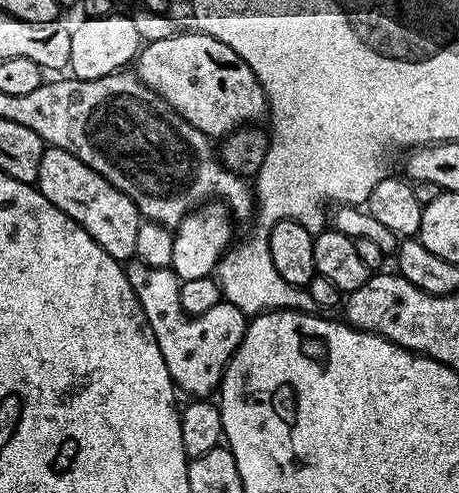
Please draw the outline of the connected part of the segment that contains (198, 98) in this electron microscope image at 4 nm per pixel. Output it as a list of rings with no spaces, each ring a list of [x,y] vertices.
[[[166,35],[145,44],[138,53],[138,80],[152,89],[169,107],[176,109],[200,133],[211,137],[226,137],[243,125],[253,124],[267,114],[266,94],[256,81],[256,73],[228,45],[216,37],[194,35]]]

